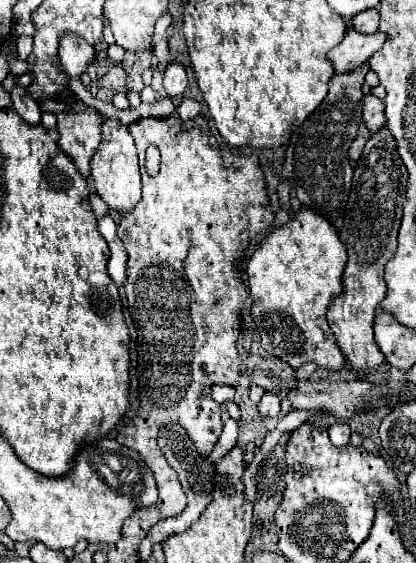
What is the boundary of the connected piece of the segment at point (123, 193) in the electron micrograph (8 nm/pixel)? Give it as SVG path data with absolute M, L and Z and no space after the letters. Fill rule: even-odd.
M107 118L103 122L103 140L91 160L91 174L97 194L109 206L109 212L133 210L133 206L141 200L141 174L133 136L129 134L127 126L123 126L117 118Z

